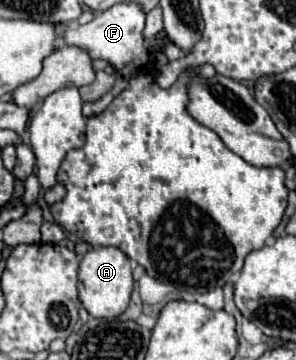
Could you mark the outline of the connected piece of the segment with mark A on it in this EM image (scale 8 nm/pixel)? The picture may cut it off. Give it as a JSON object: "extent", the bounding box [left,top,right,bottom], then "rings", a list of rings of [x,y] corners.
{"extent":[78,246,134,320],"rings":[[[104,246],[100,250],[90,250],[90,252],[86,252],[86,256],[80,262],[78,282],[80,282],[78,284],[80,302],[88,310],[90,316],[106,318],[106,320],[118,318],[128,306],[132,286],[134,286],[130,260],[120,248],[114,248],[114,246]]]}

